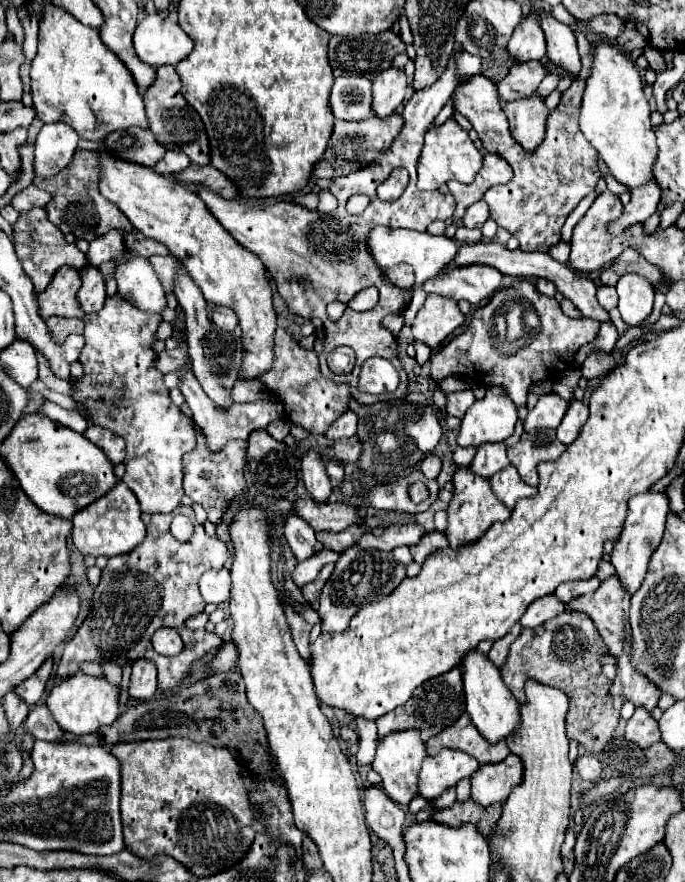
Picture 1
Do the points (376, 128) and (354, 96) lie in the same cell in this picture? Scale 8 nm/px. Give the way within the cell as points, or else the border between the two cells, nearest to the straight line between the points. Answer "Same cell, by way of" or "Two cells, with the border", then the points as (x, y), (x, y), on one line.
Two cells, with the border (336, 120), (359, 121), (365, 120), (365, 118), (370, 118), (374, 115)

